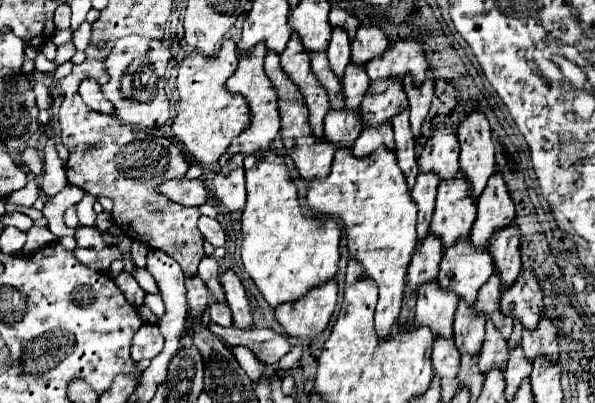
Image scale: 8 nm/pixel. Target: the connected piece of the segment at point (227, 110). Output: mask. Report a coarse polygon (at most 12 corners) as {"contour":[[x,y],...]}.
{"contour":[[237,47],[189,53],[177,75],[175,137],[205,169],[249,127],[225,89]]}

